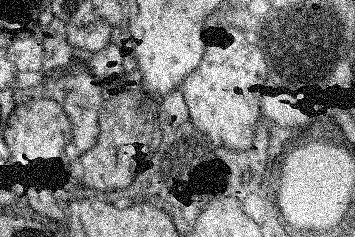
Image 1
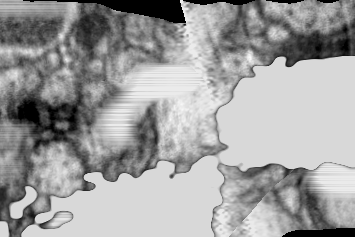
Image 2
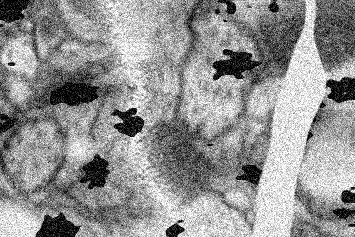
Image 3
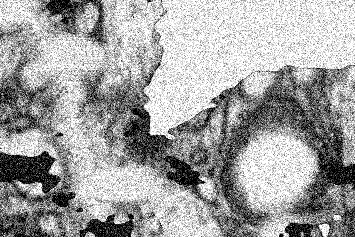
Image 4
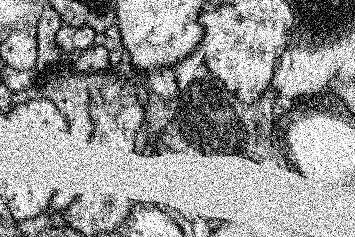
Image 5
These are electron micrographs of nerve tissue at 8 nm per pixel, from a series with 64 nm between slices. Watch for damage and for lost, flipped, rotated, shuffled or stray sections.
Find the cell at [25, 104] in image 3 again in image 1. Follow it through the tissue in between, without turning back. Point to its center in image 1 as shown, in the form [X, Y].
[28, 80]

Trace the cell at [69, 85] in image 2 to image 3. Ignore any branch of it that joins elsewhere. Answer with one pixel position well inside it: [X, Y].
[17, 54]

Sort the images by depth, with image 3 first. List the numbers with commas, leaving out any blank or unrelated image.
3, 5, 1, 4, 2

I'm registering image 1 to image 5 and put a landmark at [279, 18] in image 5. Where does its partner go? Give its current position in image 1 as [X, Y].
[253, 64]

